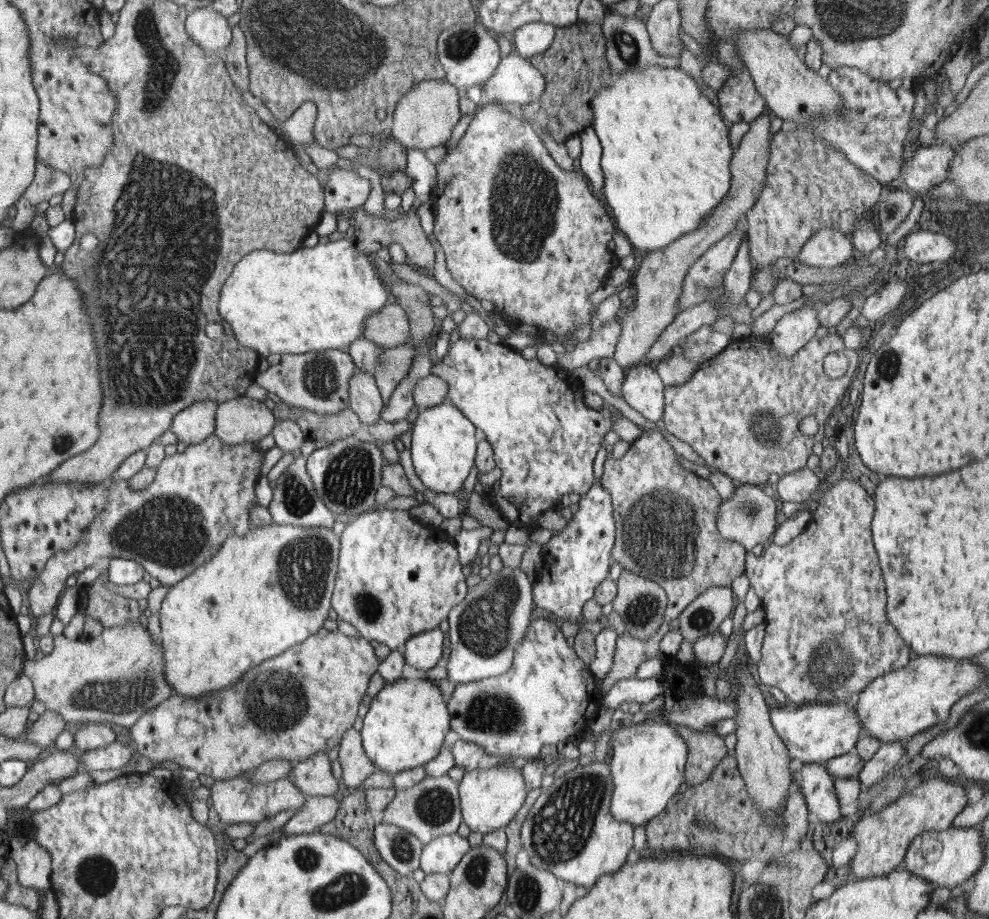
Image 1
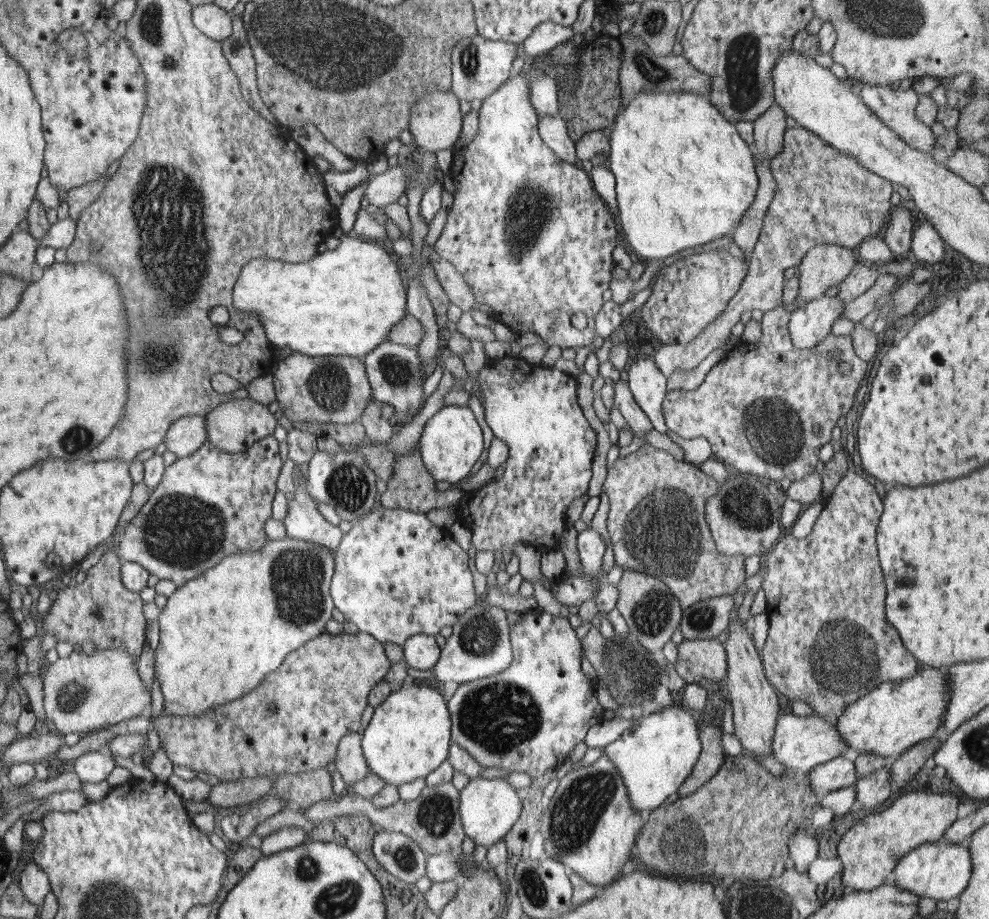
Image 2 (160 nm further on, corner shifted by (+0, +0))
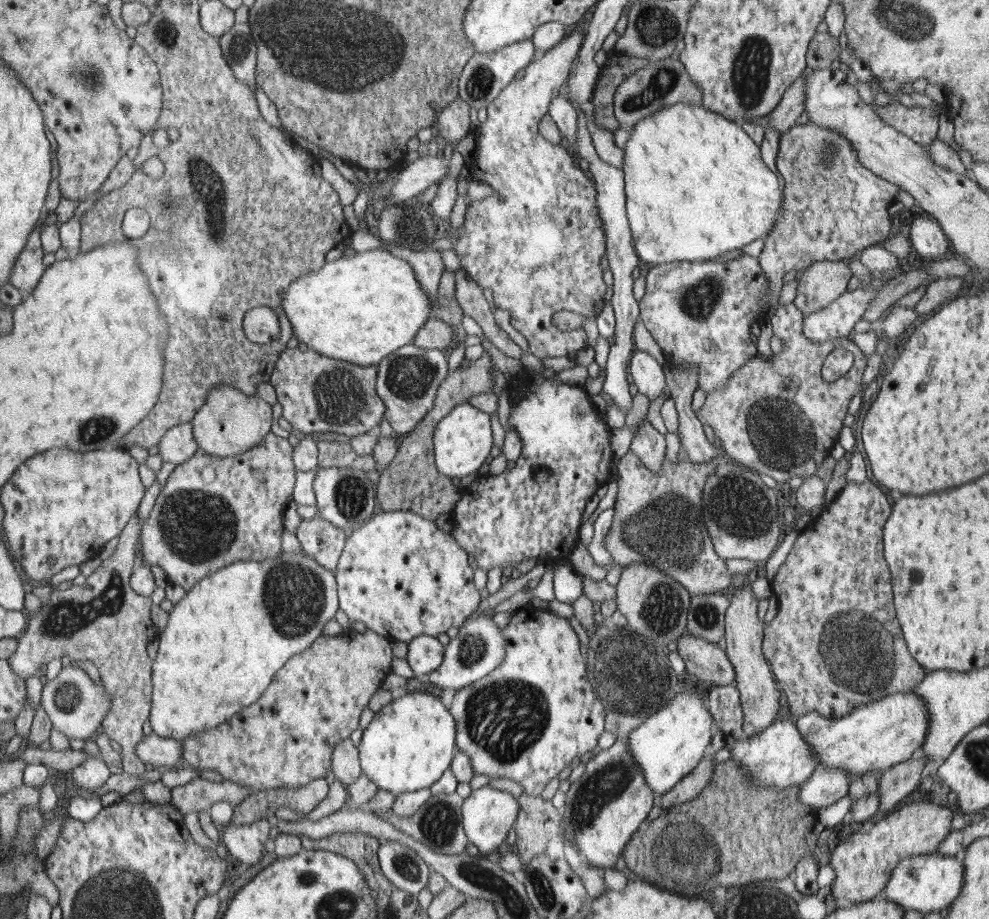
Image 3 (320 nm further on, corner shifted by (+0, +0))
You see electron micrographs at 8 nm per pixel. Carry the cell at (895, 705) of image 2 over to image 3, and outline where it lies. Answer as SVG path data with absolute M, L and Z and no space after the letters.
M902 692L893 698L890 694L874 700L868 704L857 706L852 712L839 719L822 718L821 714L804 714L796 717L794 721L802 733L804 742L809 744L816 761L824 766L842 769L848 773L849 778L854 775L864 775L870 772L884 772L904 762L923 745L929 727L929 714L923 698L914 692Z

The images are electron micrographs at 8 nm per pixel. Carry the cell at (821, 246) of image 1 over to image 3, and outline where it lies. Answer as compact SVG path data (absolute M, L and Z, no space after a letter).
M817 260L799 273L797 296L793 303L805 316L818 312L847 292L847 284L852 275L847 260Z

